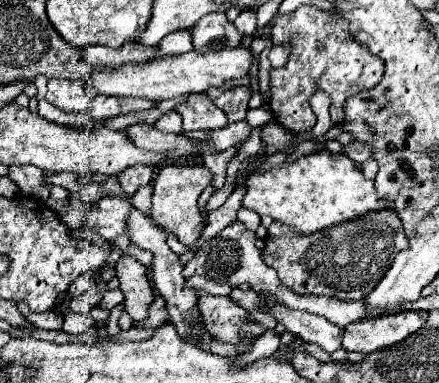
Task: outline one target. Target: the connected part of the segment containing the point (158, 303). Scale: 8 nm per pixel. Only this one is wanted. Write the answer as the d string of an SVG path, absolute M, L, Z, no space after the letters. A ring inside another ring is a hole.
M156 296L156 298L154 298L154 302L152 302L152 306L150 306L150 314L148 314L146 322L142 322L144 328L156 330L162 322L166 322L166 314L168 314L168 312L166 312L164 304L166 304L166 300L164 300L162 296Z

